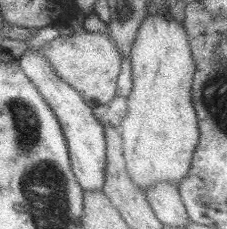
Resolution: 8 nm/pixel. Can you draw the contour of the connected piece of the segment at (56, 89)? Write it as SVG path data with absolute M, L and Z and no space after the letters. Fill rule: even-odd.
M46 26L37 29L32 37L26 41L27 51L18 60L23 73L27 79L33 82L33 85L43 97L43 100L49 105L51 111L55 113L57 121L61 124L63 134L67 139L67 146L69 149L71 166L75 173L77 183L84 192L99 192L103 190L105 184L105 171L106 171L106 136L105 128L100 124L100 121L95 117L93 108L86 103L81 97L79 92L75 91L67 82L63 82L51 64L47 62L47 58L41 56L39 47L47 45L54 38L59 36L58 26Z

